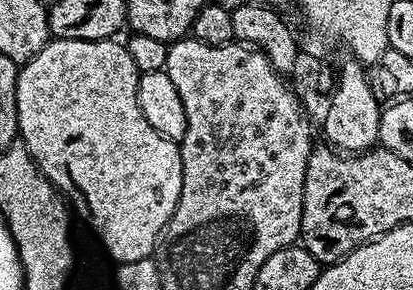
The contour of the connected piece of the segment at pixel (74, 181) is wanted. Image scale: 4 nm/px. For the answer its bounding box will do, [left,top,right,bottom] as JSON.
[16,38,182,264]

